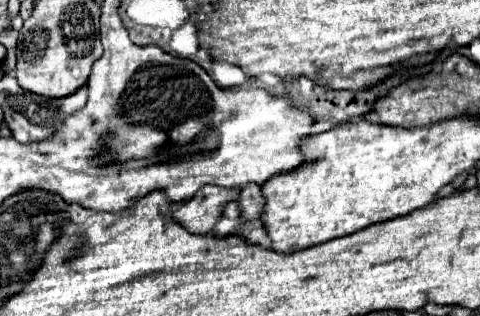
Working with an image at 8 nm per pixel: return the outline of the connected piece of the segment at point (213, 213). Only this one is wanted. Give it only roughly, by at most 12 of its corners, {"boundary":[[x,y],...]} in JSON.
{"boundary":[[202,186],[172,216],[194,234],[208,234],[240,188]]}

